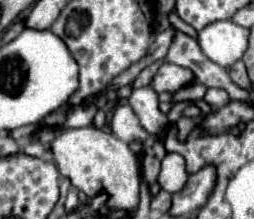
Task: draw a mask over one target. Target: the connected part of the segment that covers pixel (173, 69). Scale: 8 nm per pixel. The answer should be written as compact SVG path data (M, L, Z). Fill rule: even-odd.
M162 62L158 74L152 80L152 88L156 92L176 92L186 84L196 82L196 76L192 76L192 70L188 68L180 68L178 64L170 64L170 62Z

